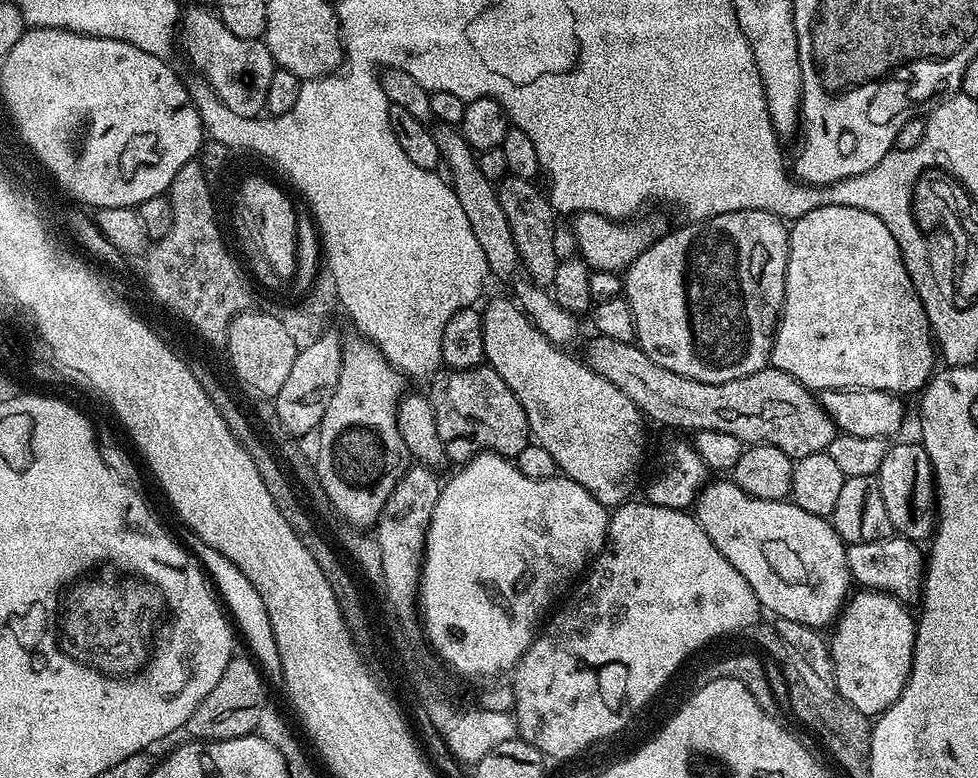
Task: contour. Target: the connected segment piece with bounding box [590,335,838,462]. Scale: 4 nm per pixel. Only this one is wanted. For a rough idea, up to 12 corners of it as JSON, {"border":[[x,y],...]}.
{"border":[[597,335],[590,367],[651,423],[722,430],[794,462],[838,435],[769,366],[721,384]]}

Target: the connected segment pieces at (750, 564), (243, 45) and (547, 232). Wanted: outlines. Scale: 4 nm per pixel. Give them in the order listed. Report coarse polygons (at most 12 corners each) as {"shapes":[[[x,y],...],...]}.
{"shapes":[[[731,478],[694,515],[761,609],[835,625],[854,581],[844,539]],[[182,12],[188,60],[234,114],[259,117],[274,71],[263,39]],[[507,175],[498,191],[524,270],[551,285],[557,217],[539,183]]]}

